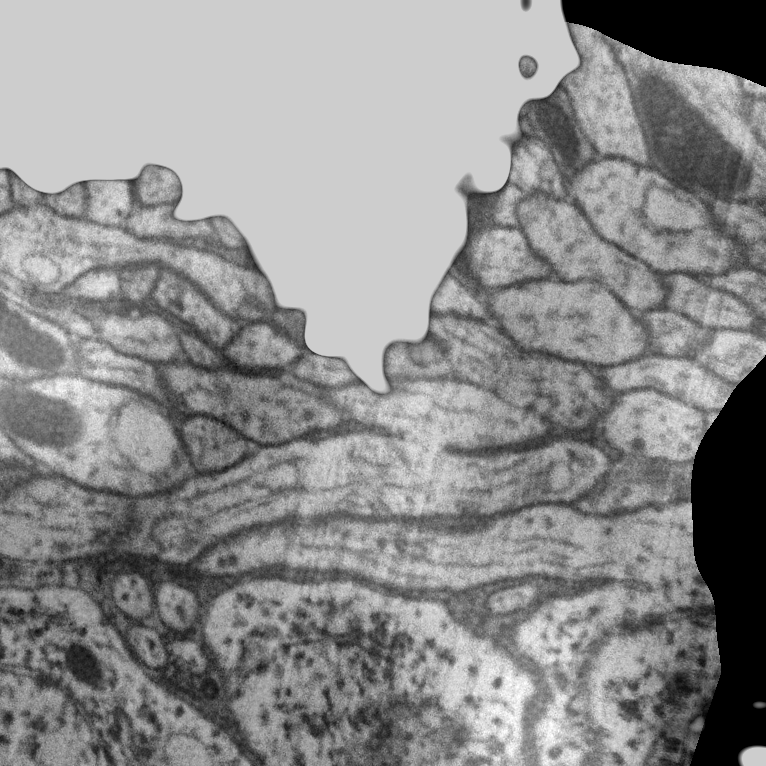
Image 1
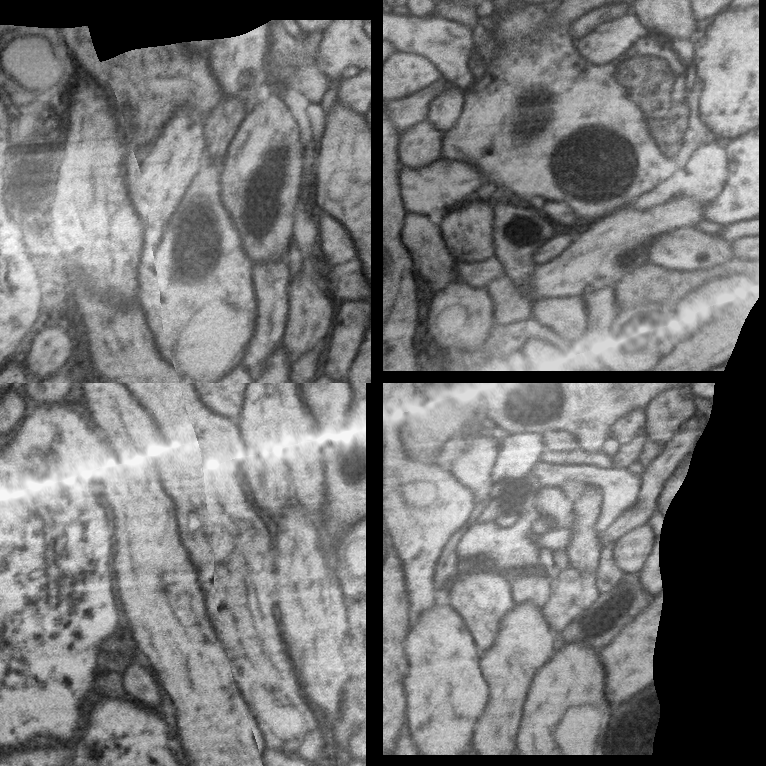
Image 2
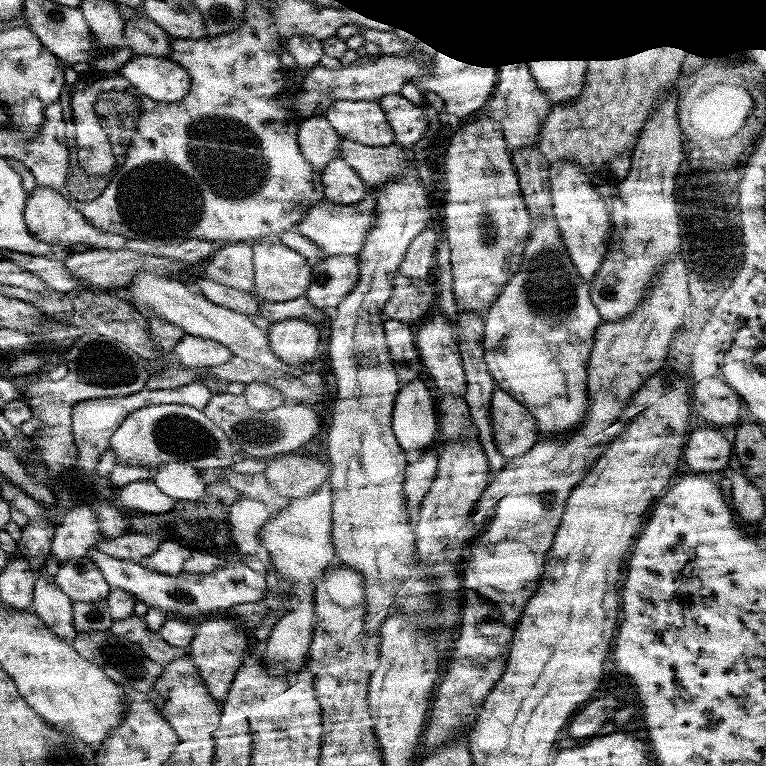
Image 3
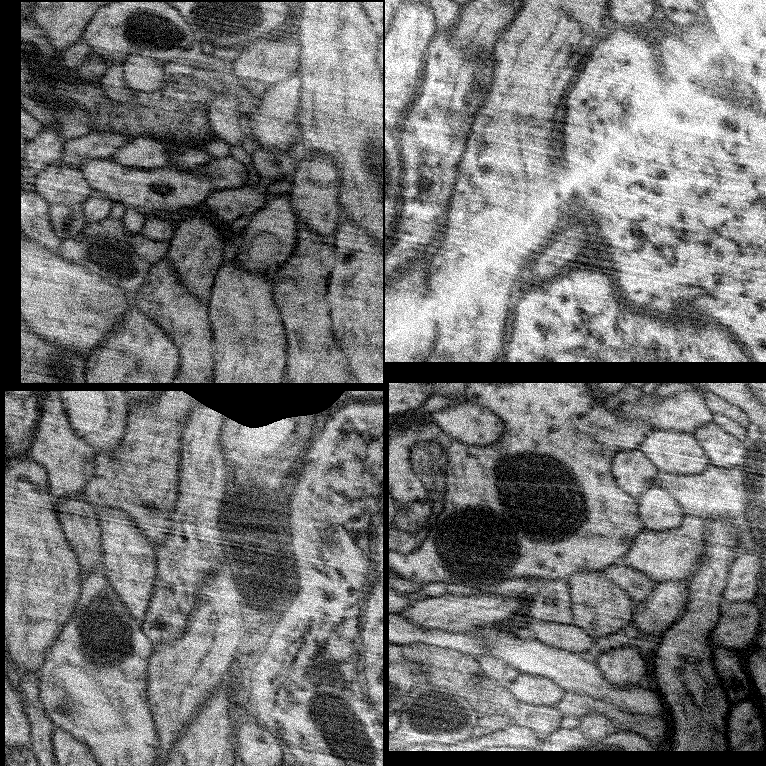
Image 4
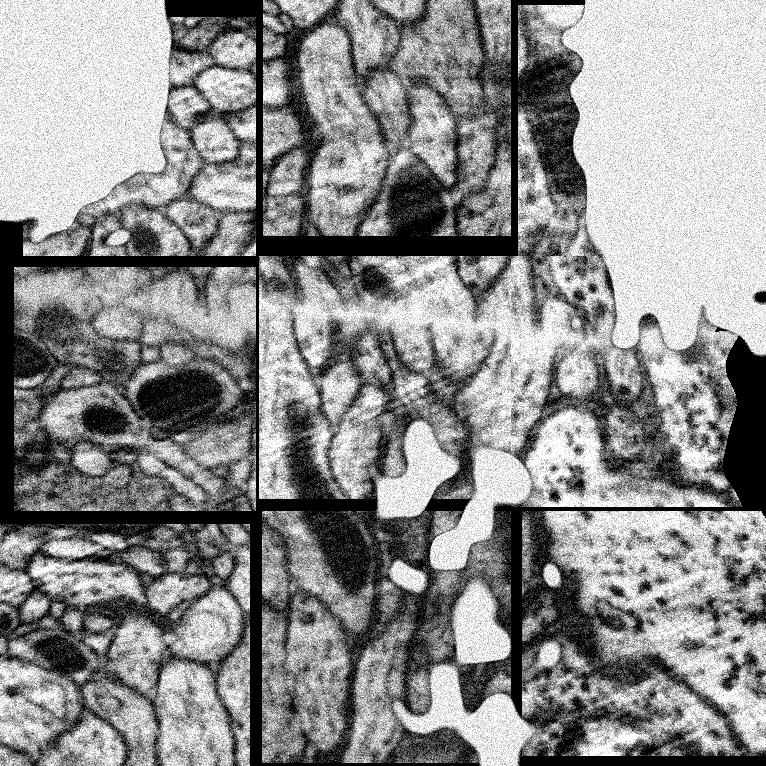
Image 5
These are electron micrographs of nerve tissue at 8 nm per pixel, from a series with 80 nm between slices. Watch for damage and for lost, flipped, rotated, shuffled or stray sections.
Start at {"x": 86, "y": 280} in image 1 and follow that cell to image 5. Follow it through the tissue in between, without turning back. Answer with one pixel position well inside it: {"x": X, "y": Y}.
{"x": 287, "y": 175}

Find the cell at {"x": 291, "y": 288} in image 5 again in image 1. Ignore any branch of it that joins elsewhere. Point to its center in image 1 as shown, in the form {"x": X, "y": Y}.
{"x": 173, "y": 293}

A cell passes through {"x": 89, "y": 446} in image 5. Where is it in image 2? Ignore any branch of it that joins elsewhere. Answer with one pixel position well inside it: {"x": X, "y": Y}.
{"x": 518, "y": 453}

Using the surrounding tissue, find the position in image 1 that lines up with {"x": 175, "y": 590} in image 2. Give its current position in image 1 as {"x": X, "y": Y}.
{"x": 424, "y": 539}

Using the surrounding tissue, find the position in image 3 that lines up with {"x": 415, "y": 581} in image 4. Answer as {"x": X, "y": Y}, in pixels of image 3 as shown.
{"x": 95, "y": 233}

